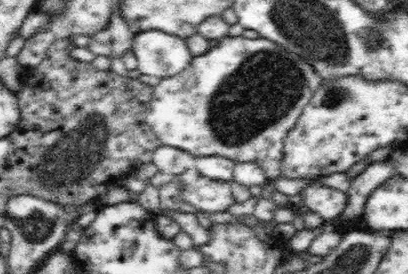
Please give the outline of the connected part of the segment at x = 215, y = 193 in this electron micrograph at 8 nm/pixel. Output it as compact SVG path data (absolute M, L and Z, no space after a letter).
M197 167L177 175L181 184L181 200L202 212L226 211L235 199L227 180L214 180L199 173Z

